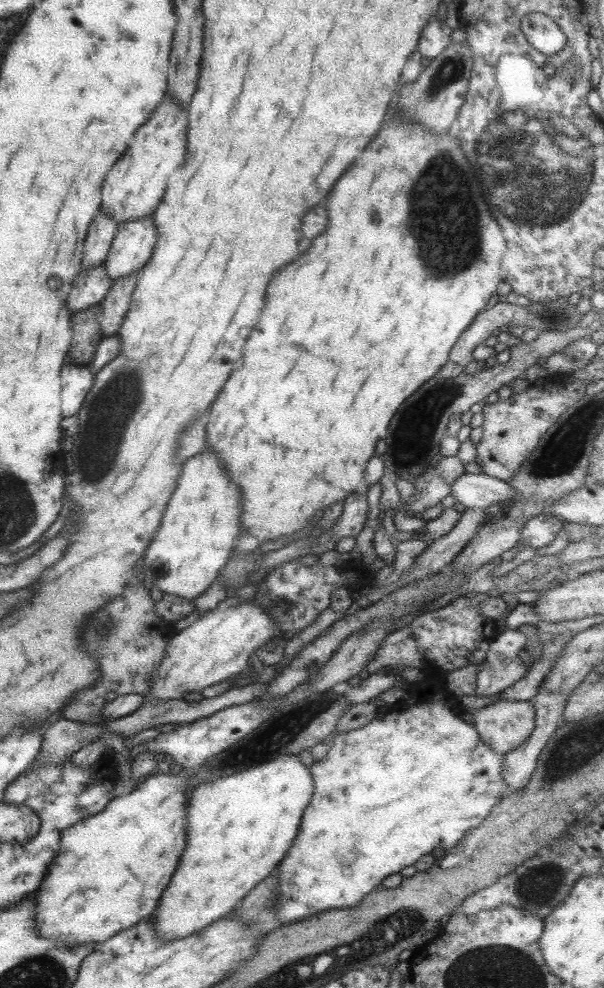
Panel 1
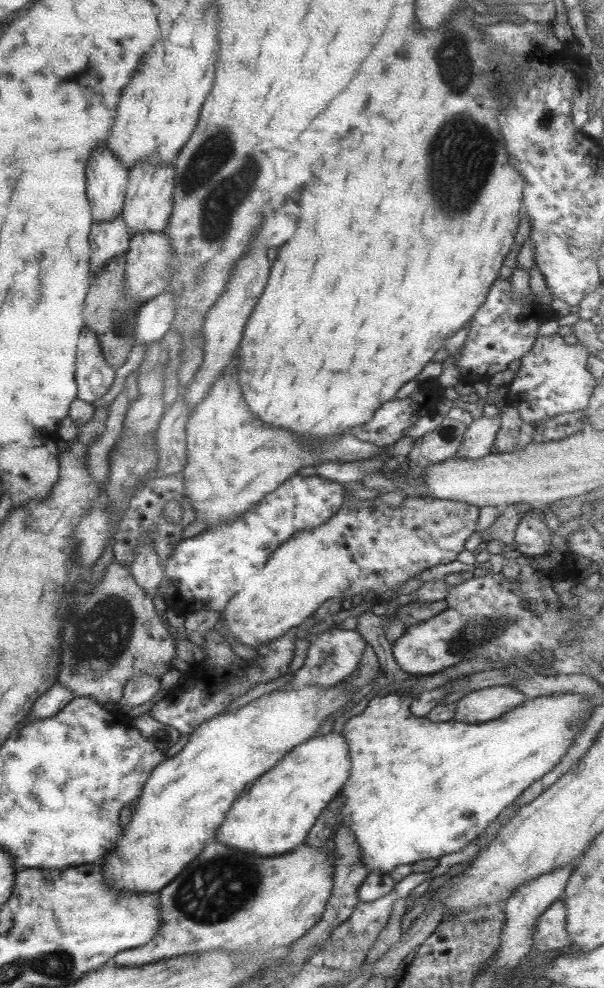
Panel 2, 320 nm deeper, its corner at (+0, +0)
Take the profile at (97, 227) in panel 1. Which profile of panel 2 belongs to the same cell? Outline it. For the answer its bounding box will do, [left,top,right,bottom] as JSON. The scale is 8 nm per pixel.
[85,145,128,221]

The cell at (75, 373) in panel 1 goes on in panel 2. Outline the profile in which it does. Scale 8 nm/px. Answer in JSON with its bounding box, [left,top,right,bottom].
[76,327,114,403]

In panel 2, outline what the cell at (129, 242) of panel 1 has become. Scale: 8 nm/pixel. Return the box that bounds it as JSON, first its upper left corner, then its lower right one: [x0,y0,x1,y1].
[122,161,174,236]

